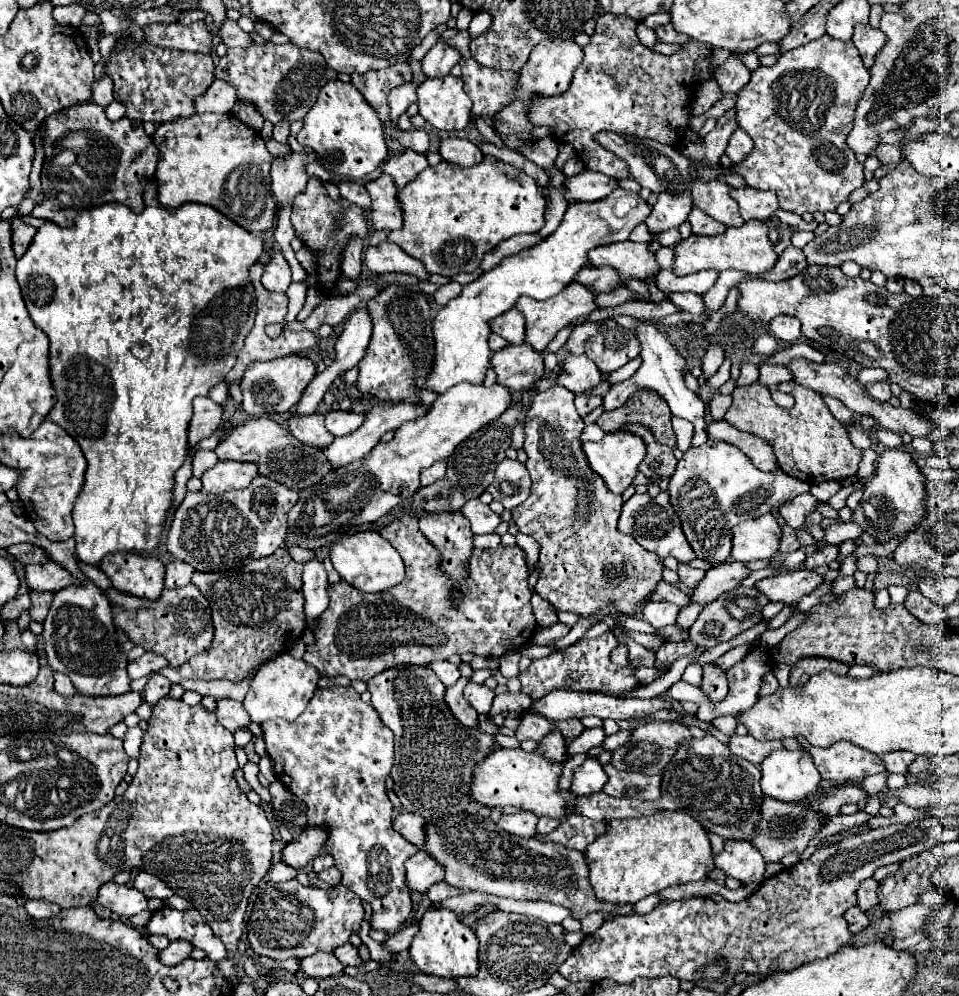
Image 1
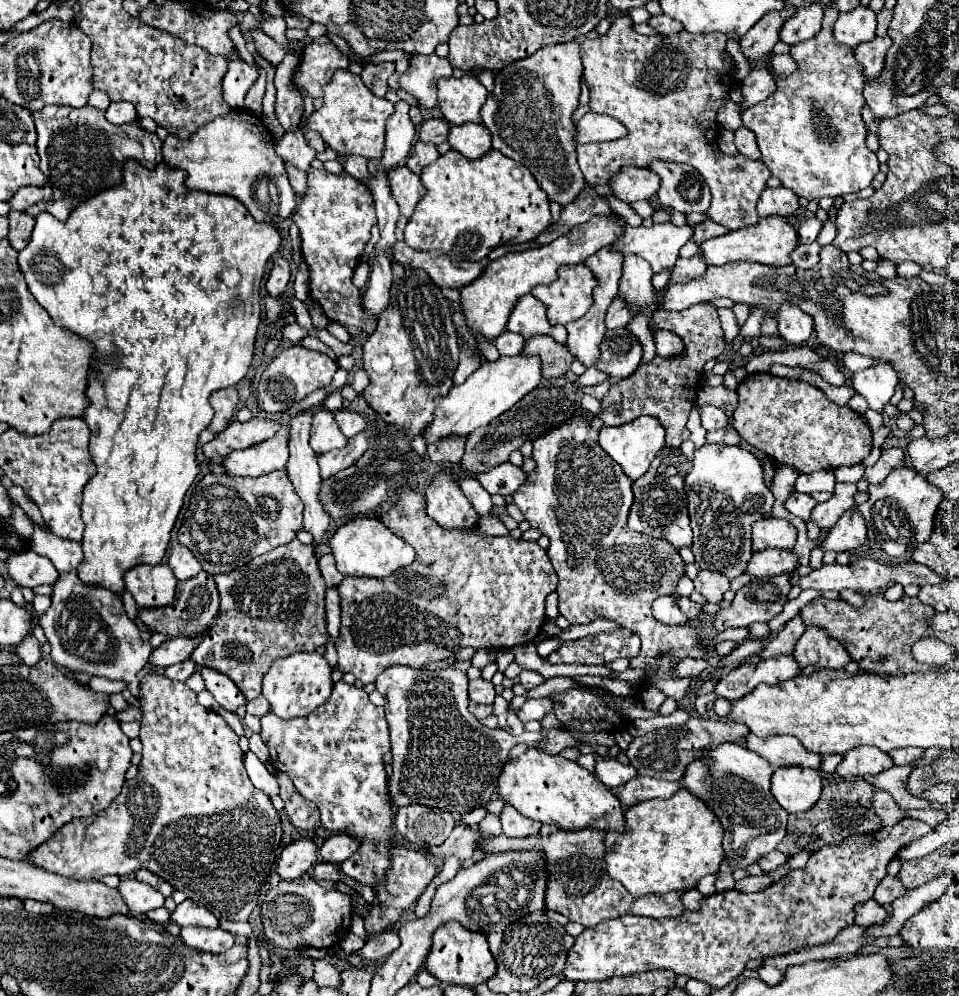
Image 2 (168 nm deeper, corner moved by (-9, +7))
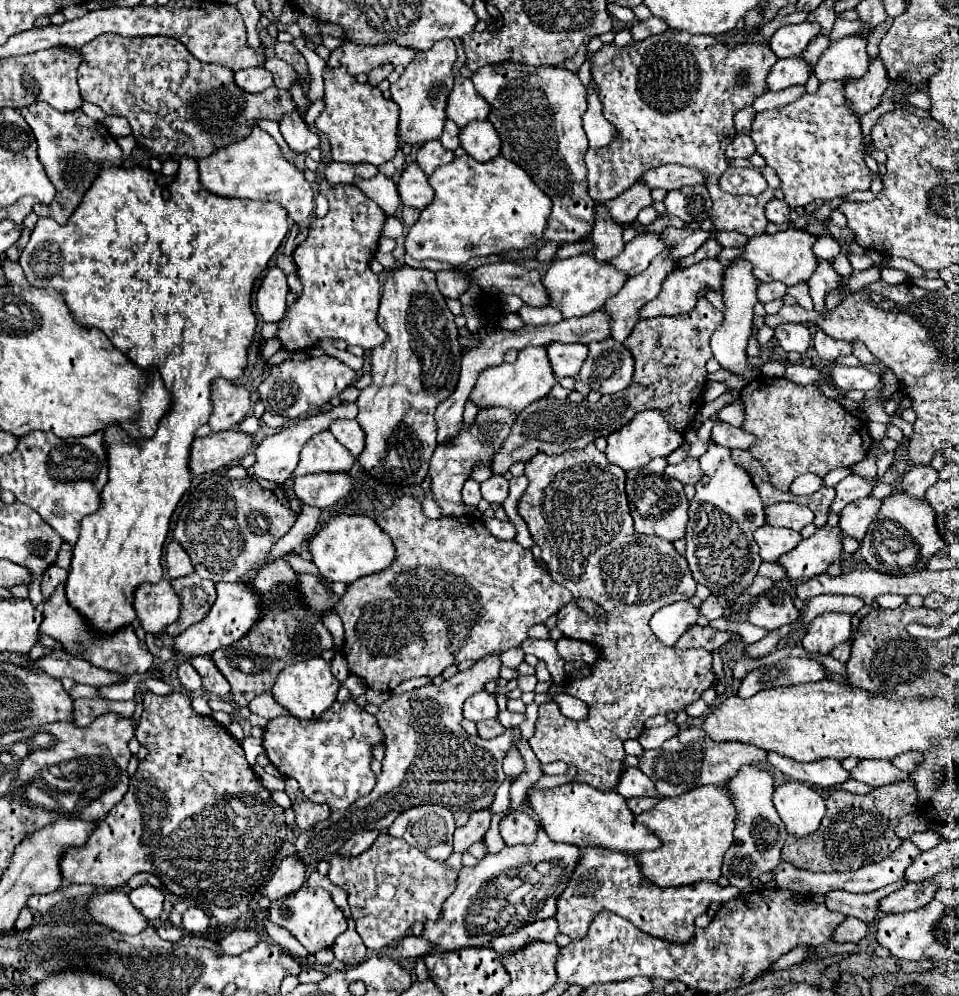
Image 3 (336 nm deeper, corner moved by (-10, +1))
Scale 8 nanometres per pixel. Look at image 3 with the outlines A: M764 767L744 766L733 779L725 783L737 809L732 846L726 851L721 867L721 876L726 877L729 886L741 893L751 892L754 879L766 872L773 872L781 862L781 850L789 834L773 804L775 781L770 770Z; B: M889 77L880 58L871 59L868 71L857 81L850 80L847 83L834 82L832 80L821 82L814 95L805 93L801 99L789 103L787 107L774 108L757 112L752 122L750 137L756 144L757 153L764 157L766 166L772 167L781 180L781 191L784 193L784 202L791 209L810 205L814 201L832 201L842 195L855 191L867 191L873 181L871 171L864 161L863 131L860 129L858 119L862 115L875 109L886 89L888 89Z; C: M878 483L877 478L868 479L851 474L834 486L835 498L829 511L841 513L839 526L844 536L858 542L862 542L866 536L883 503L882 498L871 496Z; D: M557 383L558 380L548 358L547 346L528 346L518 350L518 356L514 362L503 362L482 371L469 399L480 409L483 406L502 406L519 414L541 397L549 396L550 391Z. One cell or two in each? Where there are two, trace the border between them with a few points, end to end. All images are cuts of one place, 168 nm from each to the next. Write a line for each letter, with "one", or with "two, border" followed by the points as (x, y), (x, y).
A: one
B: two, border (845, 83), (843, 87), (844, 102), (858, 118)
C: two, border (870, 496), (858, 497), (852, 500), (841, 512)
D: one

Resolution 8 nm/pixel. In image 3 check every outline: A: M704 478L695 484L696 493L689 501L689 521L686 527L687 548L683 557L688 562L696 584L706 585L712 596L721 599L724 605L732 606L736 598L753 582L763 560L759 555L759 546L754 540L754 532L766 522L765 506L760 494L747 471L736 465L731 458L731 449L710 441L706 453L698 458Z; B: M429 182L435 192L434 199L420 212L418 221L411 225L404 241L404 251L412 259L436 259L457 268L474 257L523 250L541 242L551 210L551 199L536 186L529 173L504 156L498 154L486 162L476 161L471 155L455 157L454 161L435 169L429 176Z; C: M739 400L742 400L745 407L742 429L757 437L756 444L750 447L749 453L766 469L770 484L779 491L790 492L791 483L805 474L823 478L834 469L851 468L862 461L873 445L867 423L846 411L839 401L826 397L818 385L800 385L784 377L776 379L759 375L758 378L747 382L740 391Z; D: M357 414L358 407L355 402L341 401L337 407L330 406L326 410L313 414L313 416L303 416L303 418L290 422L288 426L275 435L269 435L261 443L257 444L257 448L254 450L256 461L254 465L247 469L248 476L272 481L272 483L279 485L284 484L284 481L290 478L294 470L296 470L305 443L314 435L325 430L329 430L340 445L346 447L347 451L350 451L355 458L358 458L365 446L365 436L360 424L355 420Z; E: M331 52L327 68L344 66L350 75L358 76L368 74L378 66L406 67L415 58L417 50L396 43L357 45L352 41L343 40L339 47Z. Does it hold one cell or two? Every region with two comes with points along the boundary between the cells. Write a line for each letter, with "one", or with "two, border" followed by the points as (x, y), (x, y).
A: one
B: one
C: one
D: two, border (354, 420), (337, 418), (328, 427), (329, 429)
E: one

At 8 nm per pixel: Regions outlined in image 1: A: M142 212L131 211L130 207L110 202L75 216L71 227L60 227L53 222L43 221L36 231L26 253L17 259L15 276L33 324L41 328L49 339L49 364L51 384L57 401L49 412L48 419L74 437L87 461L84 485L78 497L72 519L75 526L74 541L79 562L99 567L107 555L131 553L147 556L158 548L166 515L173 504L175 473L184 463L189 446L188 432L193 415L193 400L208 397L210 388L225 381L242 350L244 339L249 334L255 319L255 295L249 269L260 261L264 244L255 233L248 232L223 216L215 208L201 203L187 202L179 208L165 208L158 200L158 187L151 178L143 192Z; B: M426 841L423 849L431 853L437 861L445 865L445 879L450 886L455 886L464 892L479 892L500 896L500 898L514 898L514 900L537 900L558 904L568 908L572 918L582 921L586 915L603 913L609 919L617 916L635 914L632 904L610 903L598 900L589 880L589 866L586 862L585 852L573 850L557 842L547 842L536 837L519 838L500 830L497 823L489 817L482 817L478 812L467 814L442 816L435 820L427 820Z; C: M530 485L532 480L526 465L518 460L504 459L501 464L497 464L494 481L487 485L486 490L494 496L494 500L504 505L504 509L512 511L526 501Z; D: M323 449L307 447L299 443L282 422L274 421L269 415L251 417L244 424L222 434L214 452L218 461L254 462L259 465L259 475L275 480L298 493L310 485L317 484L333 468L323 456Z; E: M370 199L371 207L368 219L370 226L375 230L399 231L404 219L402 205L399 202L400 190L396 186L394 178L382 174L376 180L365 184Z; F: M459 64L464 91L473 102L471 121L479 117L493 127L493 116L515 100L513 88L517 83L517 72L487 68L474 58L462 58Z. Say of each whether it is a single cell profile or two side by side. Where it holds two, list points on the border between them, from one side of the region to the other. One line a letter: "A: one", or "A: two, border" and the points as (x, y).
A: one
B: one
C: one
D: one
E: one
F: one

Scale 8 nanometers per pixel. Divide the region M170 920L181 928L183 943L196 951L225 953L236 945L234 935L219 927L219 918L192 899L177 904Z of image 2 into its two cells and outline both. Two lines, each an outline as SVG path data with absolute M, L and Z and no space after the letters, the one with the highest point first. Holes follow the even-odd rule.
M184 899L181 904L177 904L175 911L171 913L170 920L176 923L179 928L188 926L198 926L208 929L219 927L219 918L210 913L208 909L192 899Z
M198 926L181 928L180 937L183 943L196 951L225 953L236 945L234 935L220 927L208 929Z

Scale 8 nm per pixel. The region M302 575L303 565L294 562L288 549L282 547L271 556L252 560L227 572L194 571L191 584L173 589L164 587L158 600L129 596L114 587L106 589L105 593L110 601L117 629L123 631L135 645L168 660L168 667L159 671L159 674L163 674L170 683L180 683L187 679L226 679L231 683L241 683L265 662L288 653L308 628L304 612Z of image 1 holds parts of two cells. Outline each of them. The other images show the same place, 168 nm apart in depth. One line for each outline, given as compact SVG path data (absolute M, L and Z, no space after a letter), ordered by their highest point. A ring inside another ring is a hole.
M285 547L271 556L252 560L227 572L194 571L191 583L197 586L210 605L213 641L206 652L196 653L181 666L168 665L159 674L163 674L170 683L187 679L226 679L231 683L241 683L265 662L288 653L308 628L302 575L303 565L294 562Z
M193 583L184 587L162 589L158 600L145 600L129 596L114 587L106 589L112 607L114 625L136 645L146 651L164 656L169 665L181 666L196 653L206 652L214 637L209 602Z

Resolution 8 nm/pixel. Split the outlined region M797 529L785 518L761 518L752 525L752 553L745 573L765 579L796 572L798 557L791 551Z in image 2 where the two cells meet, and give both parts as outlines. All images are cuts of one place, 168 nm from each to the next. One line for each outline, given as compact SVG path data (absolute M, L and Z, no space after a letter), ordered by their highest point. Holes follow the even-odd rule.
M761 518L752 525L752 549L754 552L766 549L793 549L797 540L797 529L785 518Z
M770 548L752 553L745 573L751 578L765 579L796 572L797 565L798 557L791 550Z

